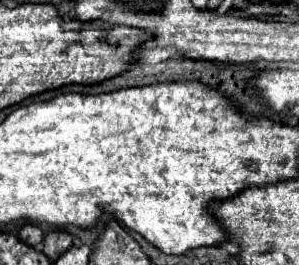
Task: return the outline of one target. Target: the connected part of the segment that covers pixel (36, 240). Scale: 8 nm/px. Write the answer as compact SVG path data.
M25 223L19 231L19 237L31 245L31 247L39 247L41 241L43 241L43 231L39 229L39 225L33 225L33 223Z

